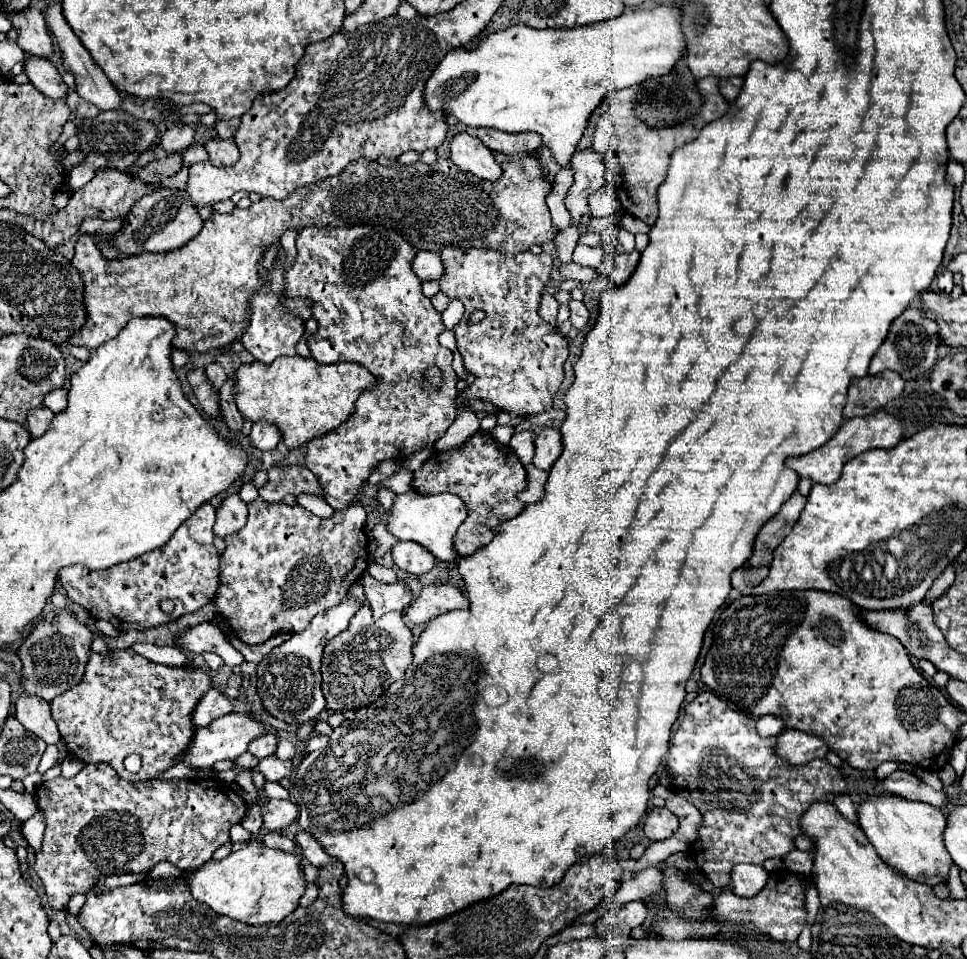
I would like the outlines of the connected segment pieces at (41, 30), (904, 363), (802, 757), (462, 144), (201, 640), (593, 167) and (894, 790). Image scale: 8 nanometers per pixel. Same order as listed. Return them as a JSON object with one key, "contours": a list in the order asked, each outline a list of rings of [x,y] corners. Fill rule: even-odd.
{"contours":[[[[26,7],[20,13],[8,13],[8,19],[18,31],[18,45],[24,49],[24,53],[38,57],[52,57],[54,53],[52,35],[46,29],[42,11]]],[[[908,307],[892,323],[888,339],[884,341],[884,345],[878,349],[876,357],[870,363],[870,375],[876,375],[876,373],[890,369],[890,371],[896,371],[900,377],[904,377],[904,381],[912,381],[918,375],[932,369],[932,365],[938,359],[938,347],[940,347],[938,325],[934,321],[926,319],[918,307]]],[[[784,729],[776,739],[778,755],[784,761],[790,761],[790,765],[804,765],[812,759],[822,759],[828,753],[828,745],[822,737],[800,733],[794,729]]],[[[458,133],[450,141],[450,159],[464,171],[478,175],[480,179],[494,181],[502,175],[502,167],[496,163],[494,153],[470,133]]],[[[214,621],[200,623],[194,629],[186,631],[184,635],[180,635],[178,637],[178,647],[194,651],[194,653],[212,651],[212,653],[220,655],[226,661],[226,665],[230,665],[230,667],[242,665],[242,661],[244,661],[242,653],[238,653],[230,645],[230,641],[226,639],[226,635],[222,633],[222,629]]],[[[588,147],[574,153],[570,167],[574,171],[574,185],[568,191],[566,207],[574,223],[586,223],[590,219],[588,195],[606,183],[606,159]]],[[[894,771],[890,777],[886,777],[882,781],[882,789],[890,795],[906,797],[910,801],[924,801],[928,805],[936,805],[938,809],[942,809],[944,805],[950,803],[946,791],[936,791],[936,789],[924,785],[916,775],[908,773],[908,771]]]]}

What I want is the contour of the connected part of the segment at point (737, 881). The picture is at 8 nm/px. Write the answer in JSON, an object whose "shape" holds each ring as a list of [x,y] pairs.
{"shape":[[[734,865],[732,891],[740,897],[756,897],[768,881],[768,873],[762,865]]]}

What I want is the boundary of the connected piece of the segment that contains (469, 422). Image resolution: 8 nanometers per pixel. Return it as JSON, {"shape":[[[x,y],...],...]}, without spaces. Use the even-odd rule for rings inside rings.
{"shape":[[[458,409],[458,415],[446,435],[436,443],[438,451],[448,451],[454,449],[462,443],[466,443],[468,437],[472,437],[480,429],[480,419],[474,415],[472,409]]]}

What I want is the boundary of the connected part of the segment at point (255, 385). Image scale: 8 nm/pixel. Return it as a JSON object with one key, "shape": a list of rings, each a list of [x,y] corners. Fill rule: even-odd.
{"shape":[[[300,355],[278,357],[274,363],[254,361],[250,365],[240,365],[236,371],[236,405],[244,419],[250,421],[270,421],[278,429],[282,429],[282,439],[288,449],[296,449],[306,445],[312,439],[318,439],[336,427],[340,427],[352,413],[354,403],[364,389],[370,389],[376,383],[376,377],[358,363],[334,363],[320,365],[314,359],[304,359]]]}

